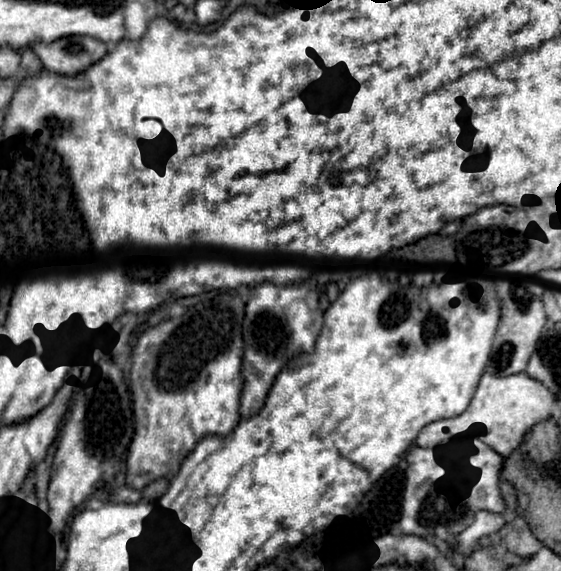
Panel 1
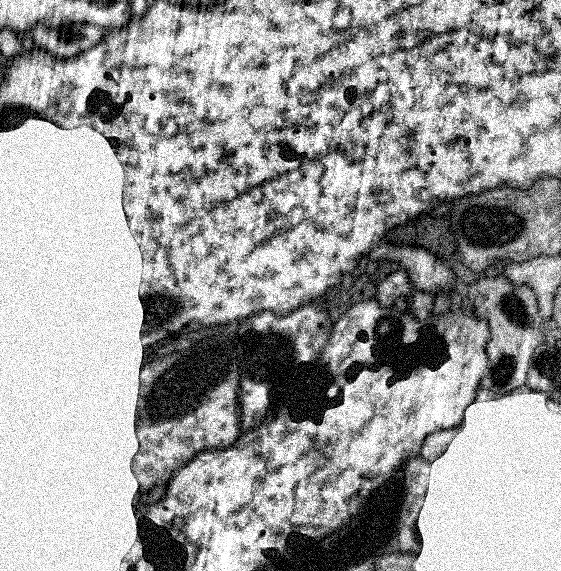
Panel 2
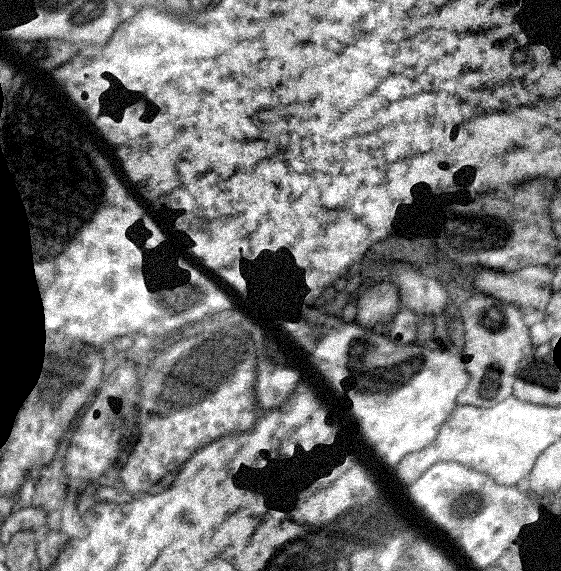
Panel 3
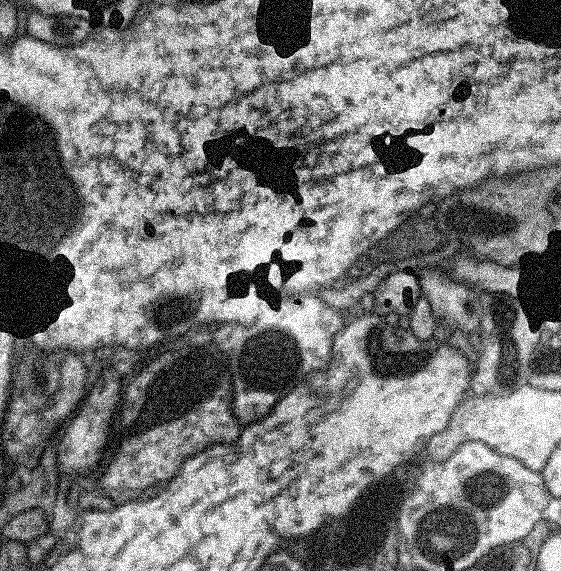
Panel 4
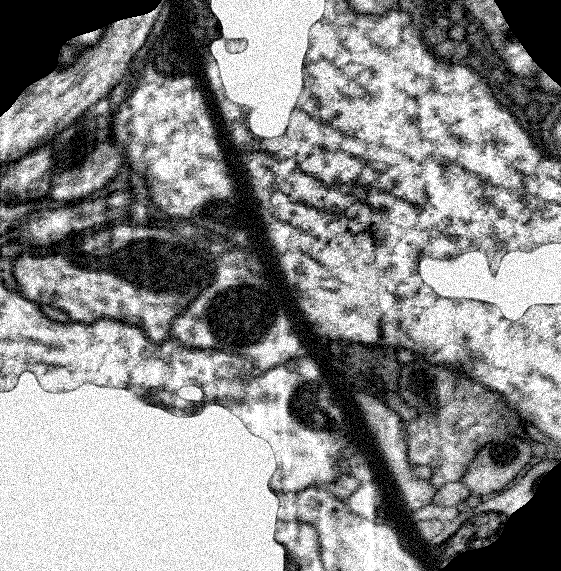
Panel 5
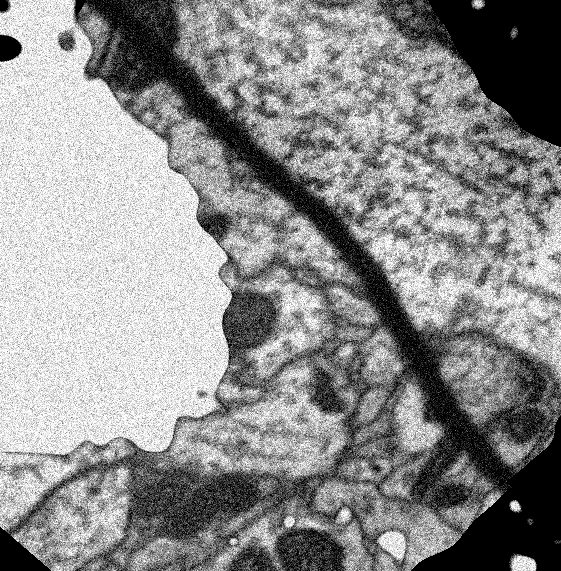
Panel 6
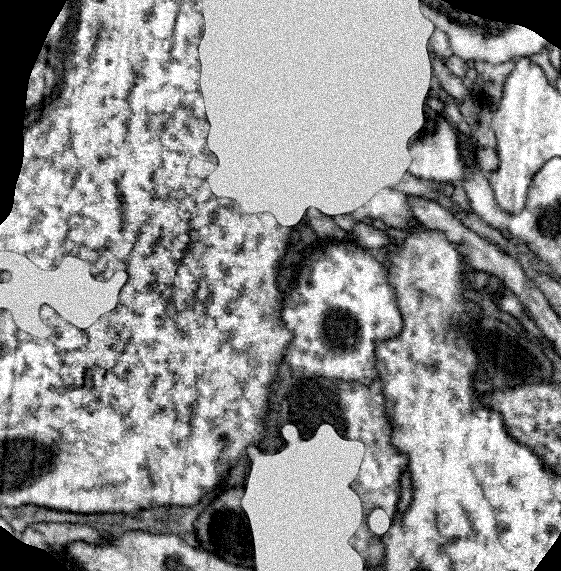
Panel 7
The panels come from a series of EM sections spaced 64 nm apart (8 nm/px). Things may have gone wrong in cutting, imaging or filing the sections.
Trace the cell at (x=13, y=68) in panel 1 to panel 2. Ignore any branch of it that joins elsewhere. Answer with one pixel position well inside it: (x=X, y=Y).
(x=9, y=45)

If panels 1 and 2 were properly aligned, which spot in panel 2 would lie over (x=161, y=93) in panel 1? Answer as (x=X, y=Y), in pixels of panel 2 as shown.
(x=162, y=73)

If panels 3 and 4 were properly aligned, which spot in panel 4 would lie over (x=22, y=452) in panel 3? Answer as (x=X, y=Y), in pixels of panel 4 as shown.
(x=10, y=462)

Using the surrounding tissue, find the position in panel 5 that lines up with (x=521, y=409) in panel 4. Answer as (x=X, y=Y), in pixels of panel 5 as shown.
(x=368, y=538)

